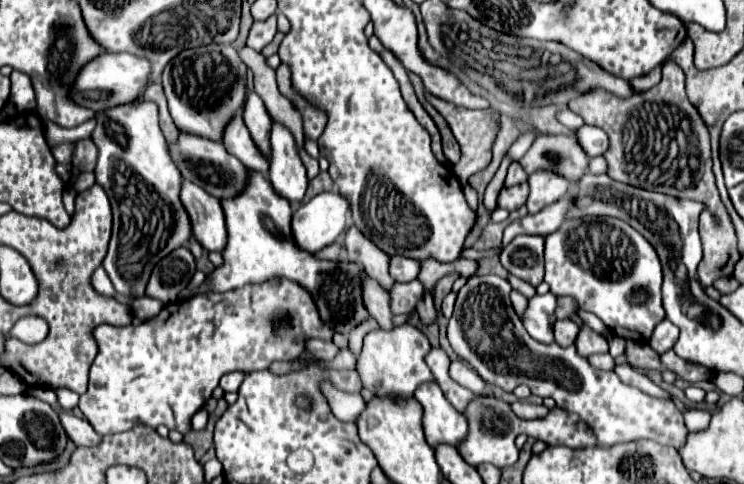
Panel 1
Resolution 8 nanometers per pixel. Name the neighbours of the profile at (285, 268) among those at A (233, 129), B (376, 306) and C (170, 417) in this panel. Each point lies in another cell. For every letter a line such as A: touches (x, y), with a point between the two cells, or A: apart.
A: touches (257, 171)
B: touches (361, 297)
C: touches (270, 279)

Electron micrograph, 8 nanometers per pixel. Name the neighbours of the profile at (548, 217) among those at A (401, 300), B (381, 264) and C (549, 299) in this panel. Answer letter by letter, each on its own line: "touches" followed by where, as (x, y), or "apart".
A: apart
B: apart
C: apart

